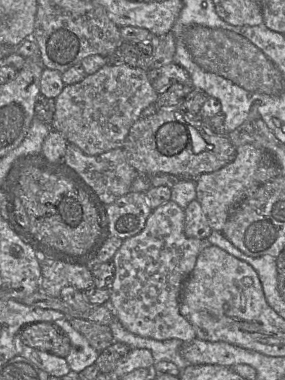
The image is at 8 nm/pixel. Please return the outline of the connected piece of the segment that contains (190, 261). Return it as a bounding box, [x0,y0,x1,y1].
[109,200,207,342]

